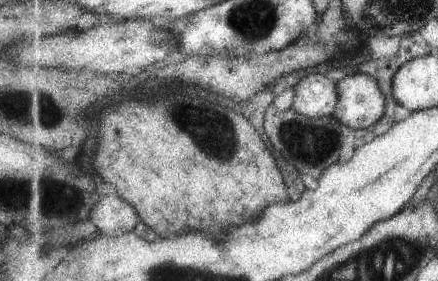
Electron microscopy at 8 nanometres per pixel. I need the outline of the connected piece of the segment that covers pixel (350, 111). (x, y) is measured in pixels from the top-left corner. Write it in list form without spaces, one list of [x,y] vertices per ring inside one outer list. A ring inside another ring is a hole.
[[[356,73],[338,82],[340,101],[334,117],[344,125],[368,129],[387,111],[388,96],[380,81],[369,73]]]

